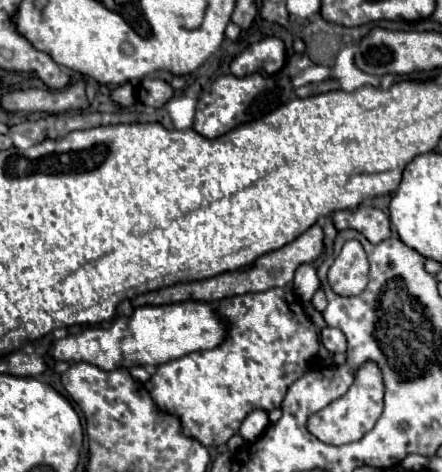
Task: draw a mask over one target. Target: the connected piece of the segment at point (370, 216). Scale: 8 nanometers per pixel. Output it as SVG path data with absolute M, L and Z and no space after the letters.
M360 204L356 208L356 212L338 210L338 212L334 212L332 218L334 218L334 224L338 230L354 228L354 230L362 232L372 244L380 244L382 240L390 238L390 234L392 234L390 218L380 208L374 208L368 204Z

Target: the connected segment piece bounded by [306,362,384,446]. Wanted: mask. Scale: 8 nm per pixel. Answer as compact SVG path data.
M366 362L357 372L355 380L347 393L326 406L318 414L312 414L308 419L308 430L326 444L348 444L360 440L370 428L374 428L378 416L382 414L384 402L384 384L382 374L376 364Z

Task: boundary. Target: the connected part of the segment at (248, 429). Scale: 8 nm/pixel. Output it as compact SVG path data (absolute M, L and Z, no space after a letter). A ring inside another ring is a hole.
M254 410L250 412L250 416L246 416L246 420L240 426L240 436L246 442L254 442L268 426L268 414L264 410Z

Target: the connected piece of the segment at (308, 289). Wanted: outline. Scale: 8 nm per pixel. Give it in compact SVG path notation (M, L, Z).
M310 264L298 266L298 270L294 274L294 292L298 294L298 298L304 302L310 302L310 298L318 290L318 286L320 286L320 282L318 282L314 266L310 266Z

